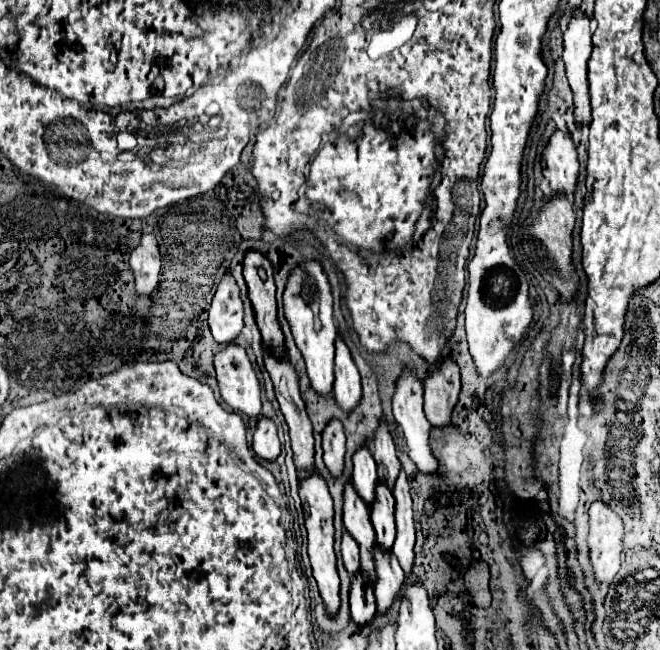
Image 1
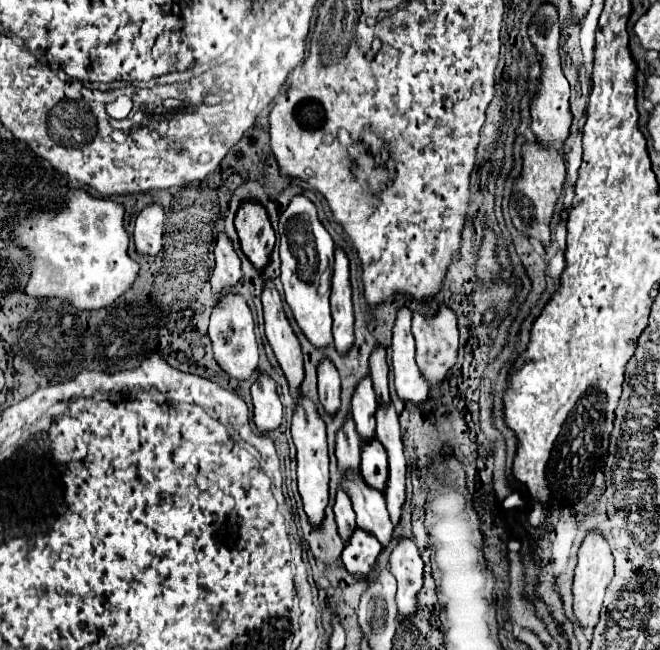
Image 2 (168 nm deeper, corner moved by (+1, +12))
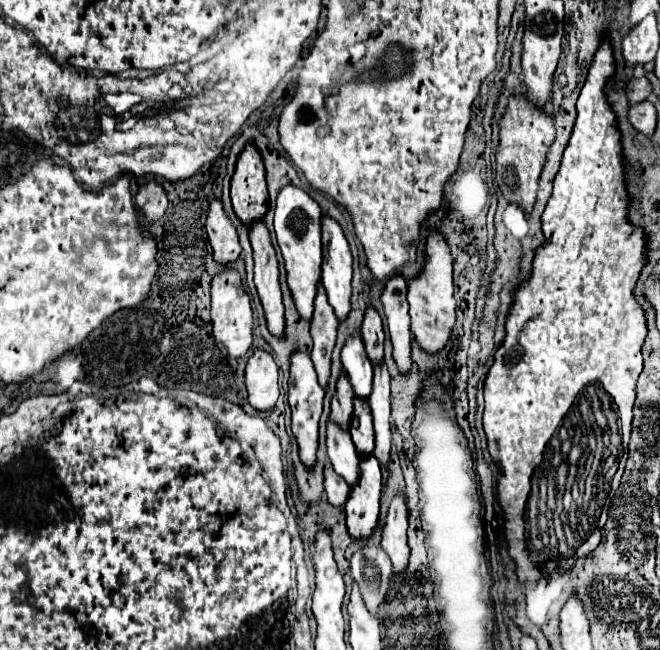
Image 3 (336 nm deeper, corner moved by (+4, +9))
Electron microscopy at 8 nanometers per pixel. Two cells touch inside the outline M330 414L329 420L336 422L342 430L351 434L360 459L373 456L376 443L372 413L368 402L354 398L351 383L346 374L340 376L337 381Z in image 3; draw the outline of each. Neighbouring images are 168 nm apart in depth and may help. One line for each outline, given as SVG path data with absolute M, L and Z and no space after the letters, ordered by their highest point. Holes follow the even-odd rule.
M344 374L337 381L336 393L331 401L331 415L329 415L329 420L336 422L344 431L348 431L348 426L351 424L352 410L354 408L353 400L350 380Z
M354 398L351 424L348 426L348 434L351 434L352 442L356 447L357 456L360 459L373 456L375 450L375 433L372 413L368 402Z

